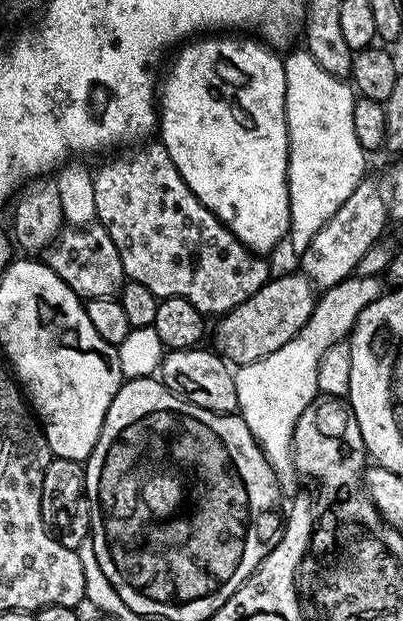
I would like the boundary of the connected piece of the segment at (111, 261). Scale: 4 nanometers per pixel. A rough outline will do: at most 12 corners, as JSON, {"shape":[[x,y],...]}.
{"shape":[[99,223],[65,228],[52,270],[81,298],[117,296],[118,247]]}

